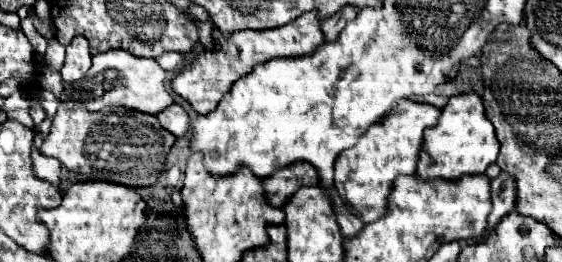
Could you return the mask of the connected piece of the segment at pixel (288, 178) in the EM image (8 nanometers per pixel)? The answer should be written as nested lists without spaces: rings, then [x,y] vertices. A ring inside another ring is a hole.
[[[295,162],[295,166],[285,166],[283,170],[271,174],[271,178],[263,182],[263,188],[269,202],[281,208],[301,186],[315,186],[315,184],[319,184],[315,168],[307,166],[307,162]]]

